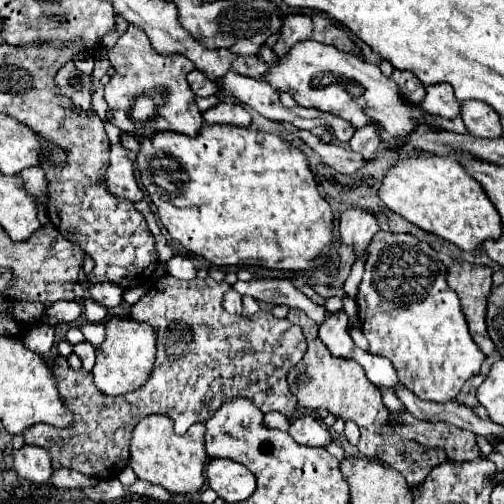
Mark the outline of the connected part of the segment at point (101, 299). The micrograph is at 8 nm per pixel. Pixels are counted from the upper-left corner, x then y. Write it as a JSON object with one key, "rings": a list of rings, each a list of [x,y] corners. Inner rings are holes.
{"rings":[[[93,283],[89,287],[89,295],[93,301],[106,308],[112,308],[119,305],[123,299],[123,289],[113,283]]]}

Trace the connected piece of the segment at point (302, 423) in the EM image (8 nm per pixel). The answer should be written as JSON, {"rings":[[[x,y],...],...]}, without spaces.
{"rings":[[[301,415],[299,419],[295,419],[289,433],[295,441],[309,447],[327,447],[335,441],[335,437],[327,429],[323,429],[323,425],[313,415]]]}

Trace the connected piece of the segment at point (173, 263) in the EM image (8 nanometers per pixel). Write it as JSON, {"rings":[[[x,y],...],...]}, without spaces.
{"rings":[[[175,255],[171,261],[167,261],[167,271],[169,271],[169,275],[187,279],[187,281],[197,277],[197,269],[195,269],[193,261],[189,257],[181,257],[181,255]]]}

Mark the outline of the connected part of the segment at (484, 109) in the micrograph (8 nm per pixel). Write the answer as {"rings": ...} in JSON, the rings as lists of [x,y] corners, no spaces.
{"rings":[[[465,101],[461,107],[461,117],[465,121],[467,131],[475,137],[495,139],[501,135],[497,111],[483,101]]]}

